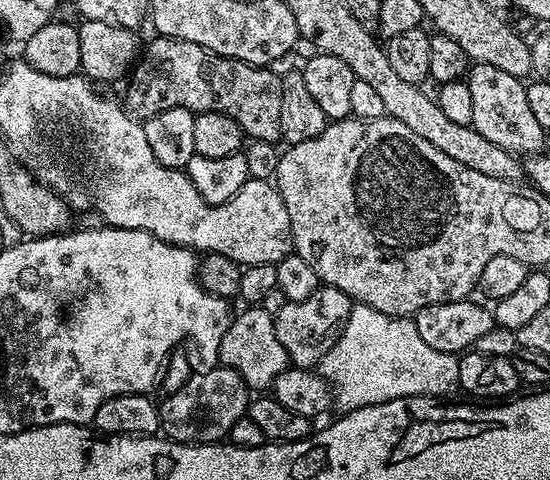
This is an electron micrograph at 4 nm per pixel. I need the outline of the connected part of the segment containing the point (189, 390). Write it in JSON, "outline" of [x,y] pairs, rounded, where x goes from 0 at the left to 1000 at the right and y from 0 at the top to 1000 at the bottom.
{"outline":[[[395,763],[380,775],[358,775],[356,781],[342,785],[329,808],[304,819],[296,831],[298,835],[293,831],[287,842],[296,906],[325,925],[338,925],[338,908],[345,908],[349,900],[342,892],[345,867],[367,867],[375,854],[382,854],[393,842],[393,867],[404,871],[396,879],[424,890],[425,879],[438,875],[449,860],[455,810],[440,779],[433,779],[433,771]]]}

